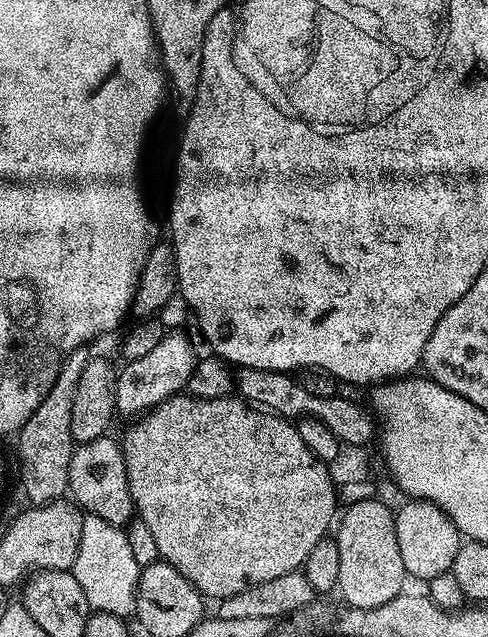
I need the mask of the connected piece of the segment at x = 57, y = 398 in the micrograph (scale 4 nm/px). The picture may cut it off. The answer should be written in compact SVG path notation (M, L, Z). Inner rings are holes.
M81 349L64 360L50 393L42 397L42 405L34 409L26 425L18 432L20 483L24 486L23 494L29 504L55 503L63 500L68 491L68 474L74 450L70 433L70 413L74 413L74 392L78 390L78 377L82 377L82 369L86 369L89 358L89 352Z

